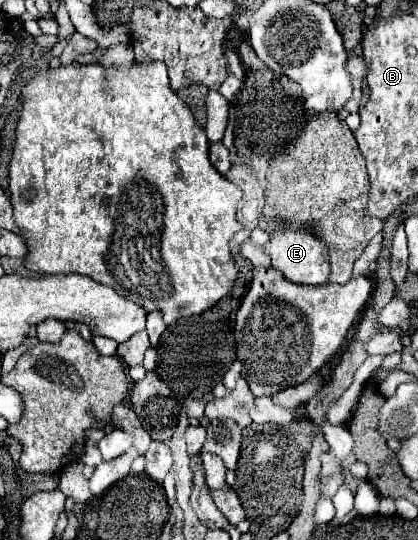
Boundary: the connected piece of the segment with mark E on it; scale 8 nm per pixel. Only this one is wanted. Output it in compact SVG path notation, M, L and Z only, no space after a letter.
M261 221L261 227L269 231L271 241L265 245L265 253L271 257L271 267L281 271L285 279L293 283L311 283L311 285L325 285L329 281L329 253L321 241L311 237L305 229L287 229L287 231L275 231L269 229L265 221Z

